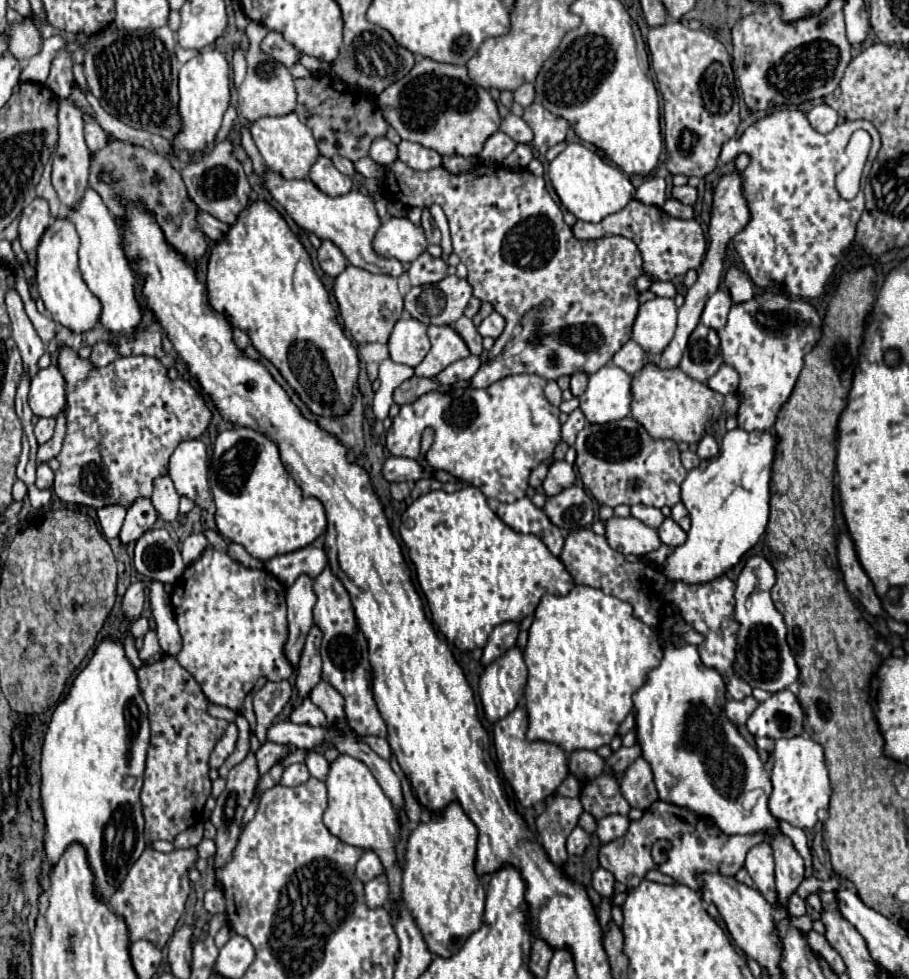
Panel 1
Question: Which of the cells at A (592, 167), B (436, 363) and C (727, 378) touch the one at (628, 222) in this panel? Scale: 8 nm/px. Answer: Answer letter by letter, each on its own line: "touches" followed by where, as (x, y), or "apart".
A: touches (607, 215)
B: apart
C: apart

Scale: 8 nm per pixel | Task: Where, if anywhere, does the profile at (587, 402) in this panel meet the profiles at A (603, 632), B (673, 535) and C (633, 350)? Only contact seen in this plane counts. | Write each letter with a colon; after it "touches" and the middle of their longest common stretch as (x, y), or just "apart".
A: apart
B: apart
C: touches (621, 368)

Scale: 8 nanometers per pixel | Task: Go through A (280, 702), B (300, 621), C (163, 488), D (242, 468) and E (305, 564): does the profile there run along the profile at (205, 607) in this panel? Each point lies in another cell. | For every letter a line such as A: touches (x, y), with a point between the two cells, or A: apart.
A: touches (278, 680)
B: touches (288, 629)
C: apart
D: touches (221, 535)
E: touches (275, 577)

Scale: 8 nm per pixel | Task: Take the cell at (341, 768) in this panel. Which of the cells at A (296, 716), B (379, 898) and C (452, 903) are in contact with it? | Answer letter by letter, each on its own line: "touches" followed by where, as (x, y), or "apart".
A: apart
B: touches (388, 888)
C: touches (401, 883)

